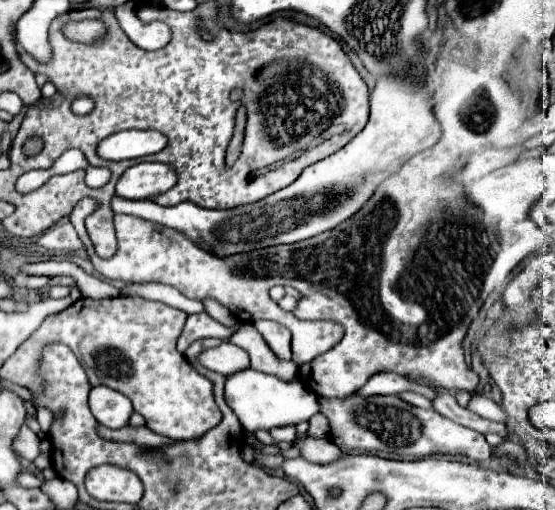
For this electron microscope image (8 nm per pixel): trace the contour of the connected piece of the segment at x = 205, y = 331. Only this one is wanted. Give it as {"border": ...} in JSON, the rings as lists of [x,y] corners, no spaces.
{"border":[[[205,312],[191,314],[187,318],[187,324],[185,324],[179,340],[177,340],[177,348],[179,348],[181,354],[185,354],[189,344],[203,338],[203,336],[217,336],[221,340],[229,340],[233,336],[233,332],[237,332],[239,328],[241,328],[241,322],[237,326],[233,326],[233,328],[227,328],[227,326],[221,326],[217,320],[213,320]]]}

